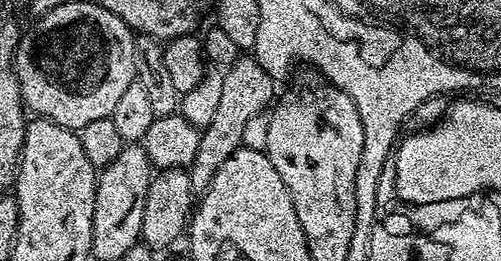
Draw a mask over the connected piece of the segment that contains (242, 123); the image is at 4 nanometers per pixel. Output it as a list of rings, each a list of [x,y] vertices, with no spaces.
[[[241,54],[223,75],[225,81],[219,98],[218,110],[215,111],[210,124],[205,126],[200,133],[198,154],[194,154],[194,162],[188,172],[190,186],[196,194],[202,194],[208,189],[210,182],[214,182],[214,174],[218,174],[222,162],[226,162],[226,158],[230,158],[230,154],[237,152],[245,143],[244,135],[247,134],[252,119],[264,107],[267,109],[274,100],[274,95],[272,96],[274,77],[271,72],[267,72],[260,65],[255,55]]]

